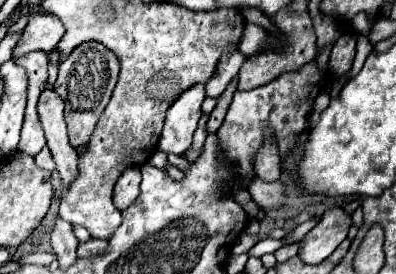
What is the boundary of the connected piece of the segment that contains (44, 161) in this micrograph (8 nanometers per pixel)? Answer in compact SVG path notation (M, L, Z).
M44 146L42 148L42 152L36 156L36 164L40 166L40 168L44 168L44 170L54 170L56 166L54 166L54 160L52 160L52 154L50 154L50 150Z

